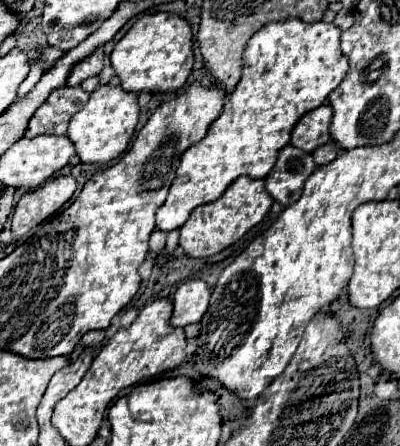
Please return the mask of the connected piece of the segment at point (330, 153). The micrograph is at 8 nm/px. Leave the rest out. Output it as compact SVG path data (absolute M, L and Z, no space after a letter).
M330 141L313 151L312 156L317 165L326 165L337 157L336 149L331 147L333 145L334 142Z

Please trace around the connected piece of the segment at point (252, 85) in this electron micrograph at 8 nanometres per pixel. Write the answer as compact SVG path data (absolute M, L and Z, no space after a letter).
M288 19L284 23L264 25L248 41L242 59L242 79L230 95L230 101L224 103L224 111L210 125L208 135L184 153L180 167L176 169L168 199L156 213L156 225L160 231L168 233L180 229L198 205L216 201L230 187L230 183L236 181L236 177L248 175L252 179L264 179L272 171L280 149L290 143L290 133L298 119L308 111L318 109L348 73L348 59L340 49L340 33L342 31L334 23L326 25L324 21L306 23L300 19Z

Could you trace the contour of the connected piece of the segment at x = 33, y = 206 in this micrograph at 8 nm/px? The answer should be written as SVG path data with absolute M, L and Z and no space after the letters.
M66 175L66 177L48 179L38 189L24 193L12 217L12 233L24 235L50 215L58 213L62 205L70 201L74 191L76 191L76 181L72 175Z

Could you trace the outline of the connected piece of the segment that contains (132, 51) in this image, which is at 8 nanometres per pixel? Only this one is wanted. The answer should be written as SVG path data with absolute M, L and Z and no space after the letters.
M174 13L144 15L116 43L110 59L116 75L120 77L122 89L128 93L176 91L186 83L194 65L190 25Z

